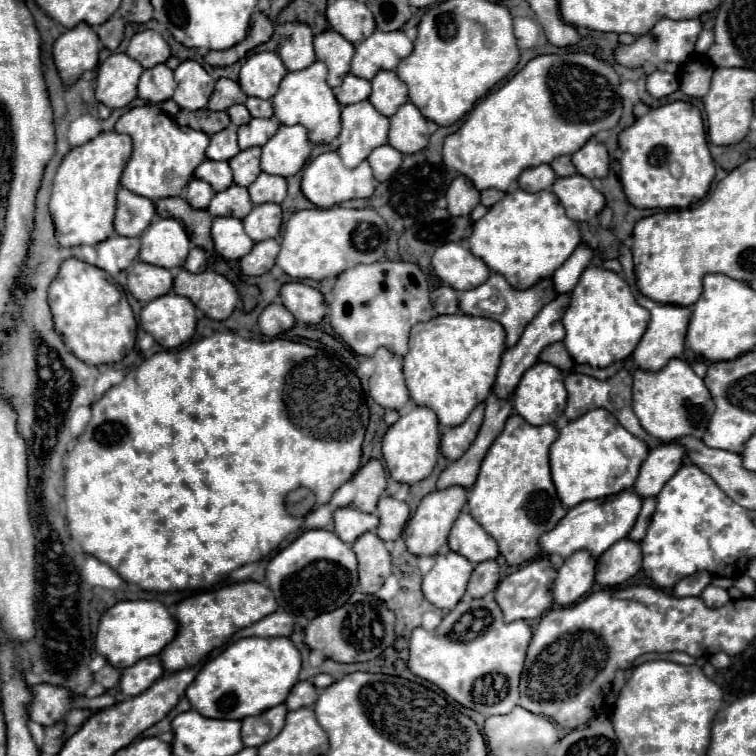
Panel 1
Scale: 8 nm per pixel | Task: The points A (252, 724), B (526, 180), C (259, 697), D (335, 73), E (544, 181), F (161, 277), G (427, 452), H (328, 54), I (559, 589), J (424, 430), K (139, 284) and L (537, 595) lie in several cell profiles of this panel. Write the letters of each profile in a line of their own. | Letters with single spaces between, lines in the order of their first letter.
A
B E
C
D H
F K
G J
I
L

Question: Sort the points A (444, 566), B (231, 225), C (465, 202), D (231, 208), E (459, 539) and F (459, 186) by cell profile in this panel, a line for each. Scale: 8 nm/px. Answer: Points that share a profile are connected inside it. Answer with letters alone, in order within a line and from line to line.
A
B
C F
D
E

